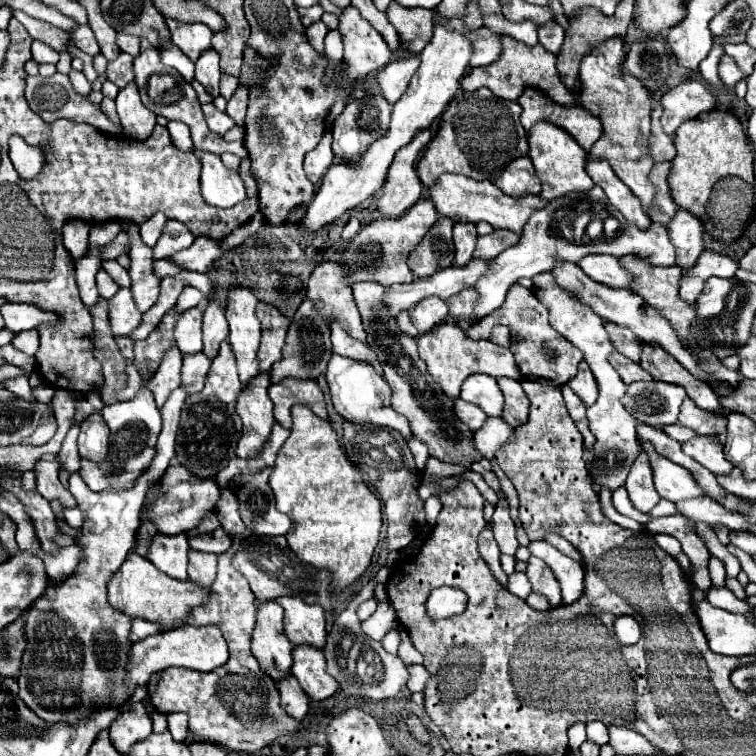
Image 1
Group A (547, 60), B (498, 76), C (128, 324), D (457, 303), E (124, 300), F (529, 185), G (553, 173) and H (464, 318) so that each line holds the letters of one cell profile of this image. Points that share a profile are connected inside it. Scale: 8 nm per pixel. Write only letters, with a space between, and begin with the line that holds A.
A B
C E
D H
F
G

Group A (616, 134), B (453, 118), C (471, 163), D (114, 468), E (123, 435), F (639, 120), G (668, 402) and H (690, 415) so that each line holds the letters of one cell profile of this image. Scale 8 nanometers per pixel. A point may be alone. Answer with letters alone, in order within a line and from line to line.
A F
B C
D E
G
H

